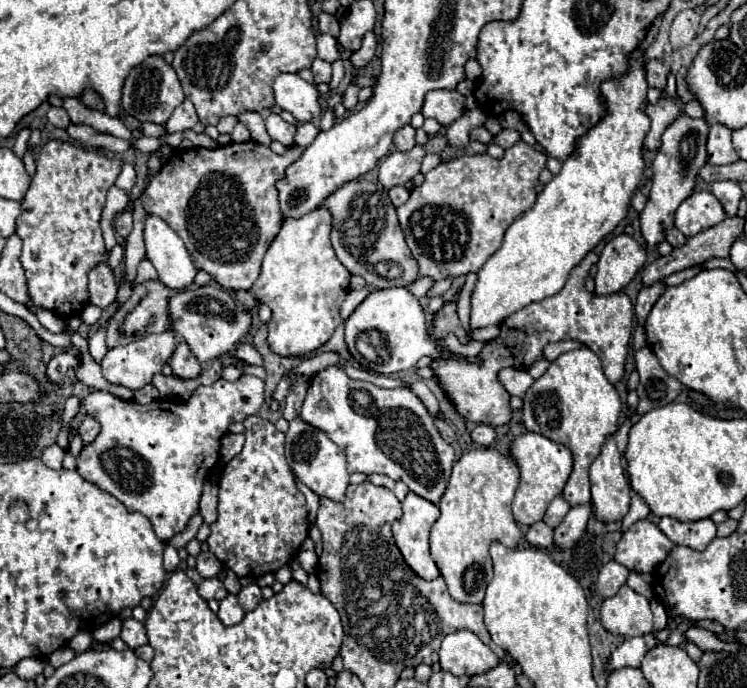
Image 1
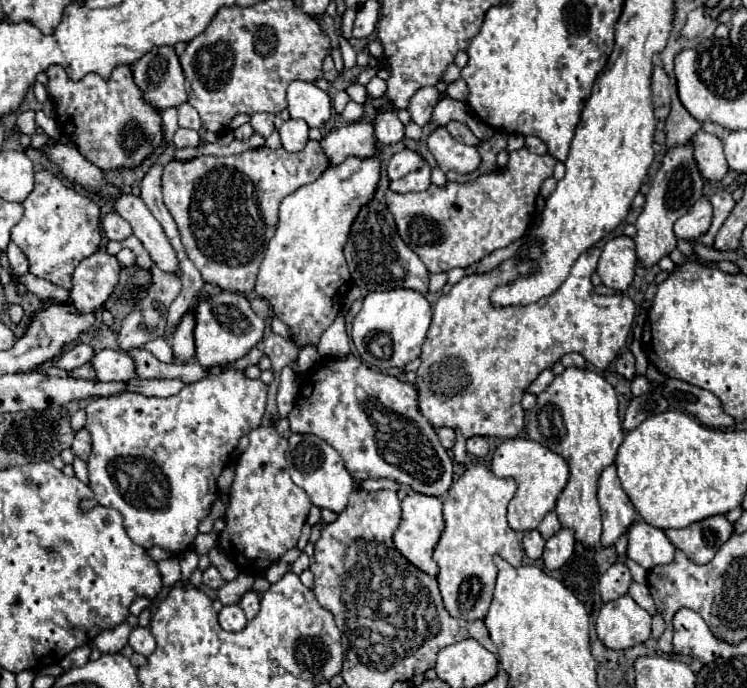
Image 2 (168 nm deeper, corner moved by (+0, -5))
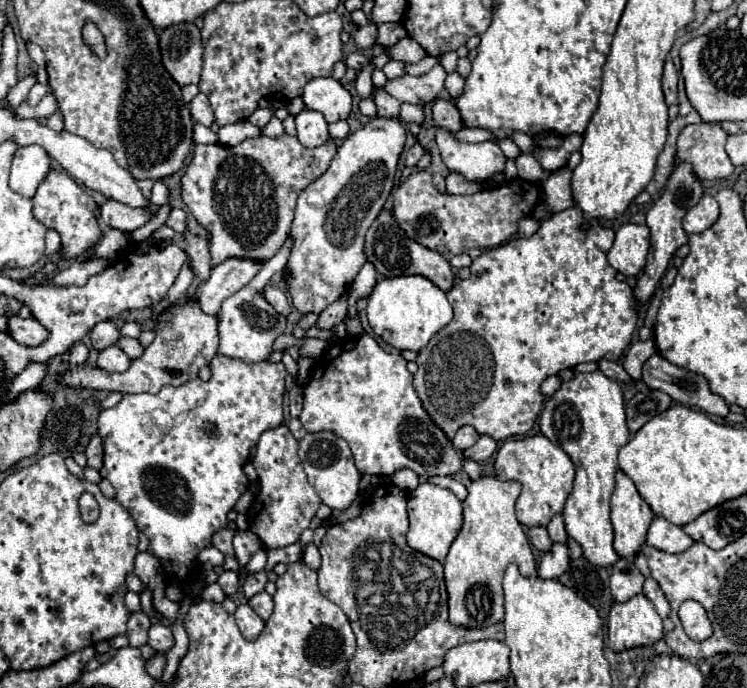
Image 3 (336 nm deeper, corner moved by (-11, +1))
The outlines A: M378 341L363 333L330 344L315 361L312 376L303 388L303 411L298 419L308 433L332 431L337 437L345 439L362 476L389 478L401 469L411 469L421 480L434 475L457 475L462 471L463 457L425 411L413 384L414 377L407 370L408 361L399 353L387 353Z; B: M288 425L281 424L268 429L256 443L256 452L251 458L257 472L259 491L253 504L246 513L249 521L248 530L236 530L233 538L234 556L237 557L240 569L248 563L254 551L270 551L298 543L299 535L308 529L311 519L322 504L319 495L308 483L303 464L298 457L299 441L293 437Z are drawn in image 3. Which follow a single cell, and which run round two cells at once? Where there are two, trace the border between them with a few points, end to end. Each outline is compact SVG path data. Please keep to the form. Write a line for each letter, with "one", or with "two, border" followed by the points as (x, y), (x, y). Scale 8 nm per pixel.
A: one
B: two, border (248, 530), (260, 541), (262, 548)

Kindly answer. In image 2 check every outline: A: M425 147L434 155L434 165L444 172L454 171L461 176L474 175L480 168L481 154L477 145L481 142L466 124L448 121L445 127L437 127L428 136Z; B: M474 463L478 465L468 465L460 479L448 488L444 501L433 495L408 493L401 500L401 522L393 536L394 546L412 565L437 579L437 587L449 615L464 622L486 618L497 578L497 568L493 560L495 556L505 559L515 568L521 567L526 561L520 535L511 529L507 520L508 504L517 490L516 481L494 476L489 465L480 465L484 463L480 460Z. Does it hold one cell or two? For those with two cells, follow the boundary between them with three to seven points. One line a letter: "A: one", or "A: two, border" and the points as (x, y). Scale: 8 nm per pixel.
A: two, border (445, 126), (447, 132), (457, 140), (476, 146)
B: two, border (443, 501), (443, 531), (432, 552), (432, 559), (438, 567), (435, 578)

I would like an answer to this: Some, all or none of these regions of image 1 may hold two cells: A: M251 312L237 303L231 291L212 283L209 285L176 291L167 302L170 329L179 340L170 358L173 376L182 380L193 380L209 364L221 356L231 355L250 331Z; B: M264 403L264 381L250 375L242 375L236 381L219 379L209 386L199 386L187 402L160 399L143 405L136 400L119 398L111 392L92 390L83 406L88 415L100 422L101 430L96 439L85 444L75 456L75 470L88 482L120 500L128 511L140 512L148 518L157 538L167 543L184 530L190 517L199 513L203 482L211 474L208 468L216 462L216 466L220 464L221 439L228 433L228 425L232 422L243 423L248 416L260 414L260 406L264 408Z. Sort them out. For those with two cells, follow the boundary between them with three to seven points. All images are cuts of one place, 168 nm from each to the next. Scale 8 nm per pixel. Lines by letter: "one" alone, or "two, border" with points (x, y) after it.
A: two, border (179, 340), (182, 340), (191, 353), (203, 364)
B: one

